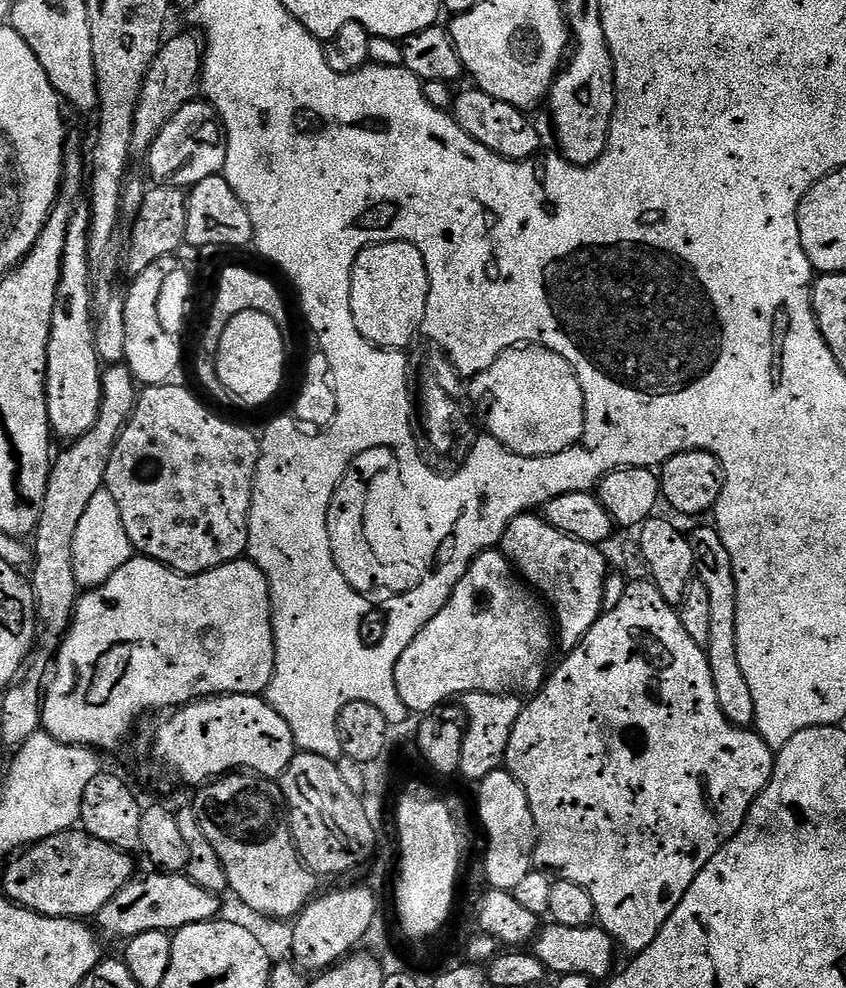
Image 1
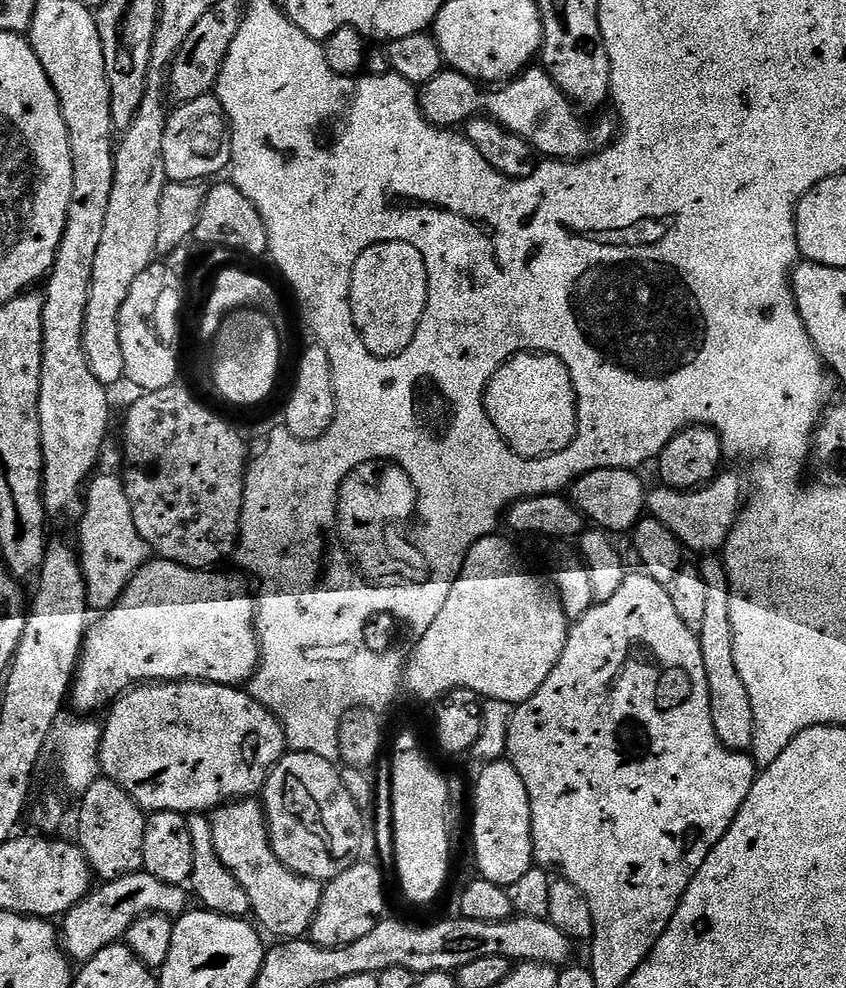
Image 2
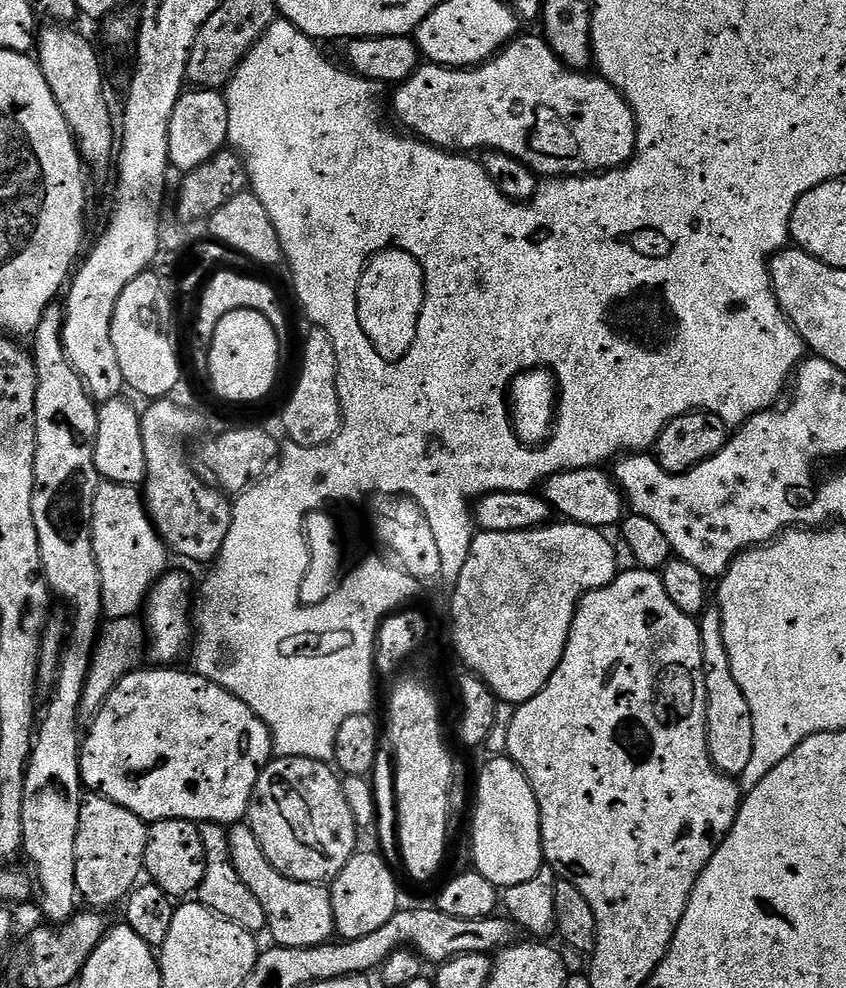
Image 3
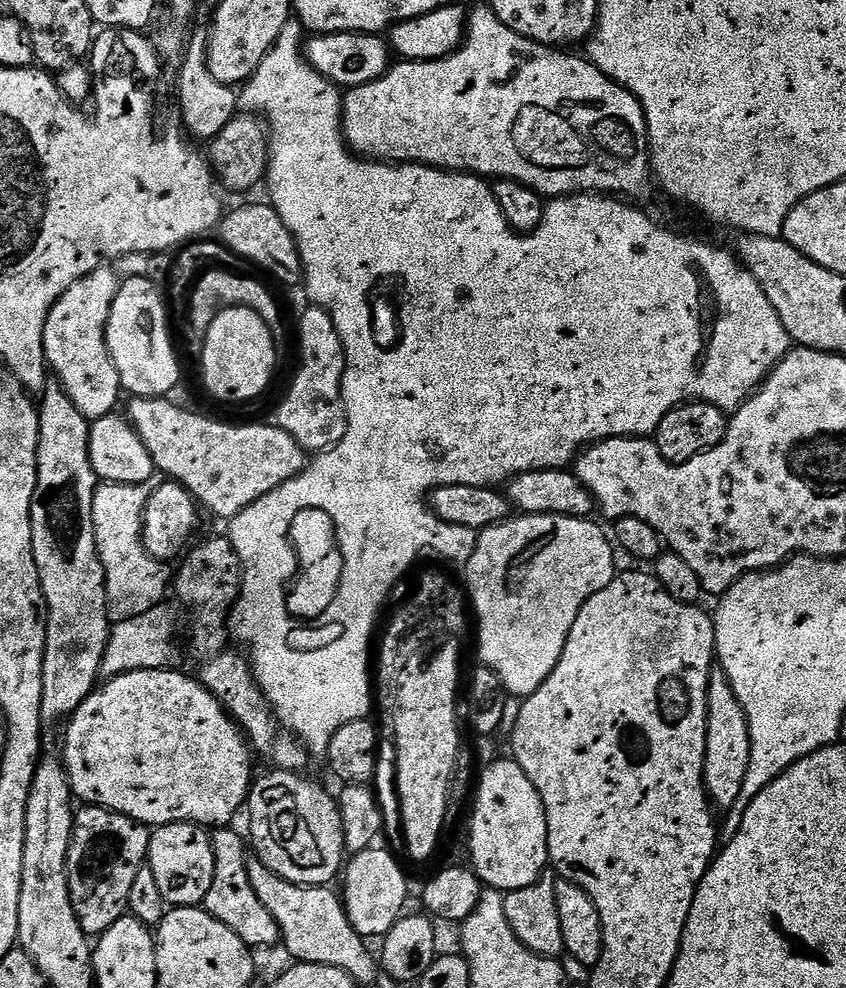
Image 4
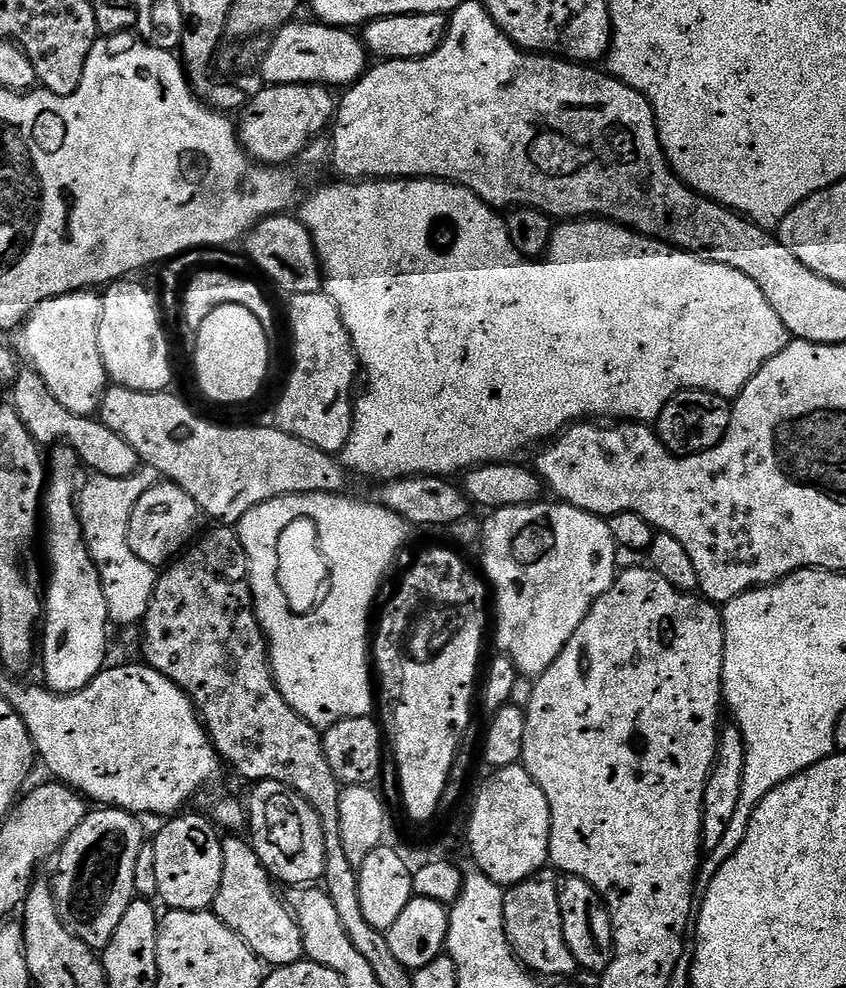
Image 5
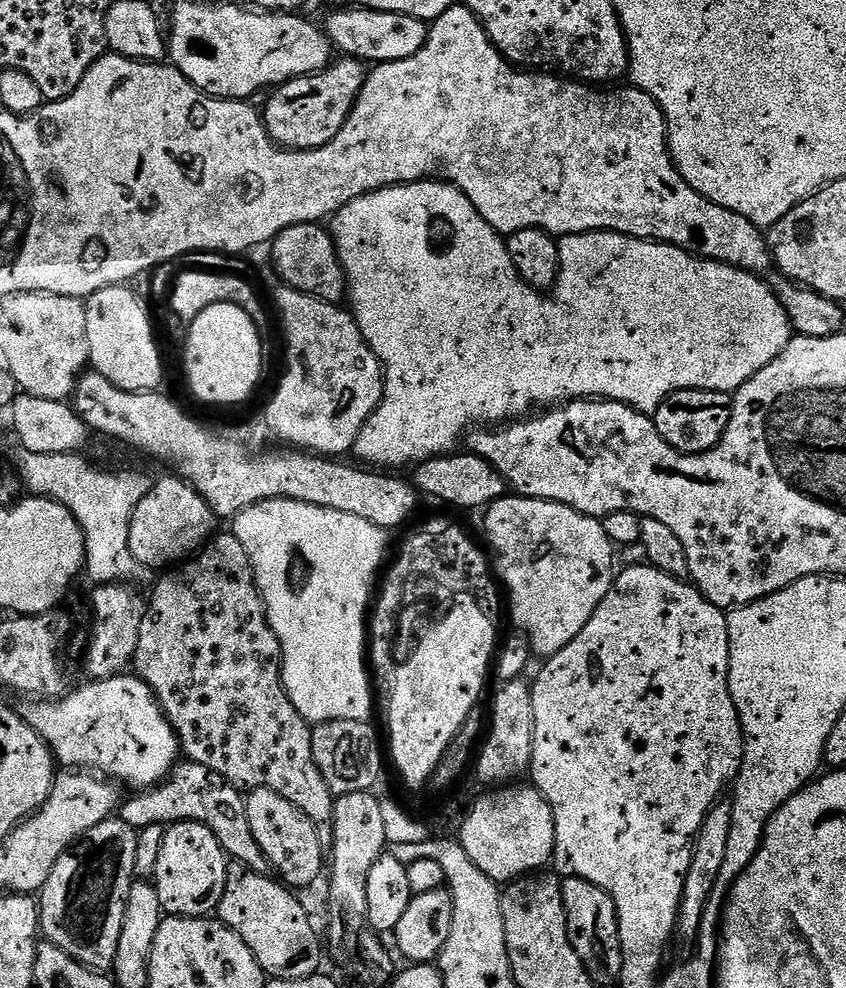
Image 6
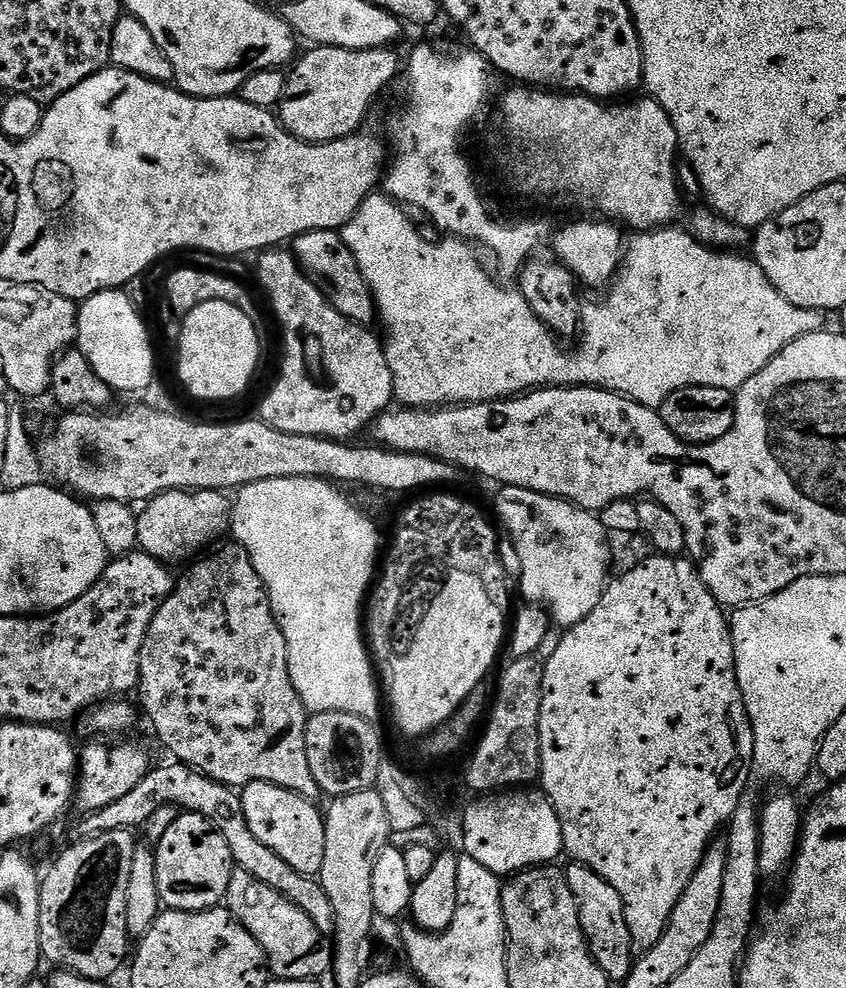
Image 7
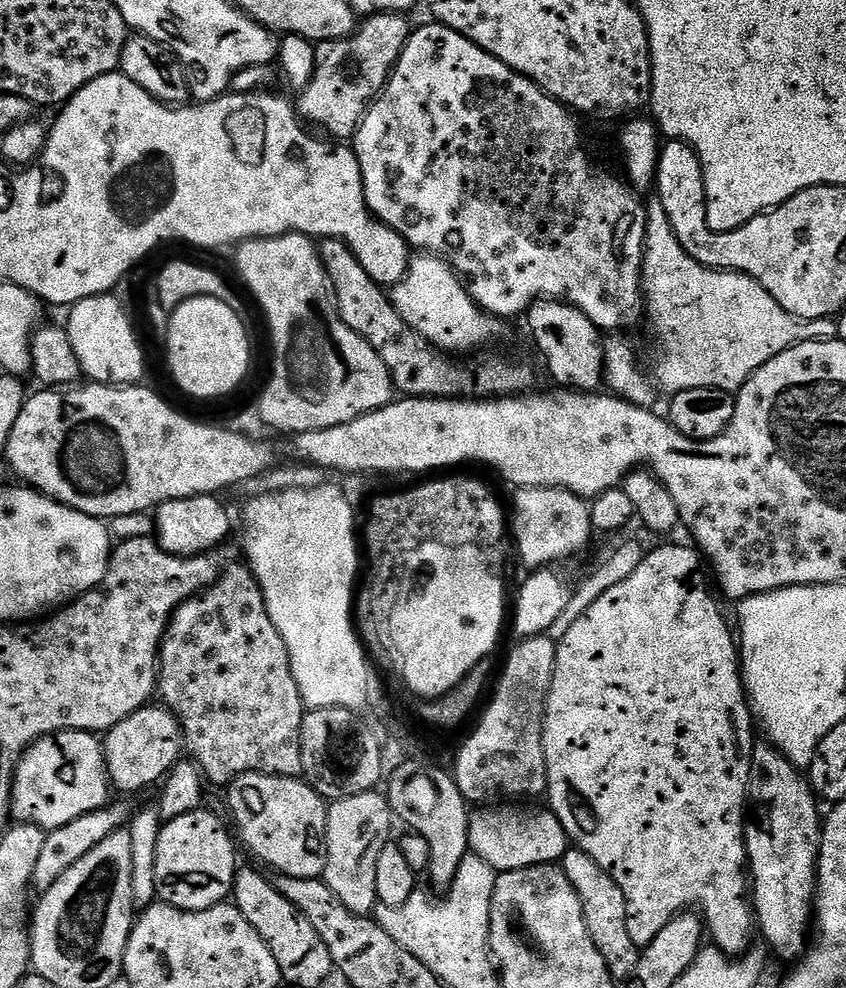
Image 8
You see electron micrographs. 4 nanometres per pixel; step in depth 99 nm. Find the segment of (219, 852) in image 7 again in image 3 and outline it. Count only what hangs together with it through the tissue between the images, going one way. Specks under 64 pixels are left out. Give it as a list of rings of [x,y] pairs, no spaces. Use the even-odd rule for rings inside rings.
[[[157,820],[148,824],[148,841],[144,855],[144,872],[151,883],[156,884],[166,895],[188,898],[199,893],[202,874],[206,874],[206,854],[202,850],[202,834],[199,827],[191,820]]]

